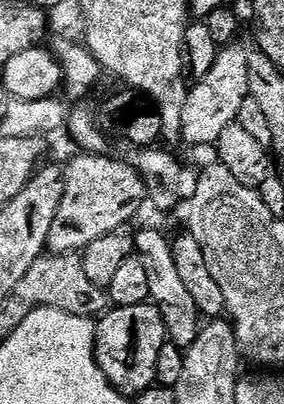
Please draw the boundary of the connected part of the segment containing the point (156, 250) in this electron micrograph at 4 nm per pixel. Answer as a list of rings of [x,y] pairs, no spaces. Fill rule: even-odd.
[[[137,228],[135,256],[140,257],[146,267],[146,276],[150,282],[150,301],[162,315],[167,340],[182,350],[188,350],[194,343],[194,339],[198,339],[202,318],[198,306],[194,304],[194,298],[182,284],[178,267],[174,264],[171,240],[167,236],[164,238],[156,229]]]

